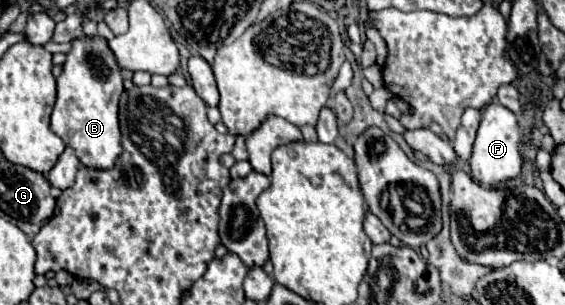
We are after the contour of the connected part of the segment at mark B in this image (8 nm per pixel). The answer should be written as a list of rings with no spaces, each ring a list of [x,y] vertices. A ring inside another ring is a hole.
[[[83,37],[73,41],[73,49],[67,53],[67,61],[63,65],[63,73],[57,79],[57,103],[51,115],[51,129],[75,149],[79,161],[91,169],[113,169],[115,161],[119,159],[121,147],[121,133],[119,133],[119,119],[117,119],[117,103],[123,93],[123,79],[121,69],[115,61],[115,55],[107,47],[107,41],[101,37]]]

